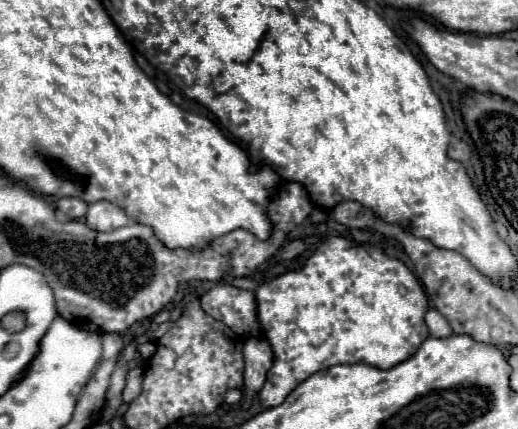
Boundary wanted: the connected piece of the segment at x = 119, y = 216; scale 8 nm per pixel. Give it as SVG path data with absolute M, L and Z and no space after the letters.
M99 200L99 202L89 204L89 212L85 216L85 222L93 230L109 232L109 230L117 230L117 228L125 226L129 222L129 216L125 214L123 208L113 206L107 200Z

